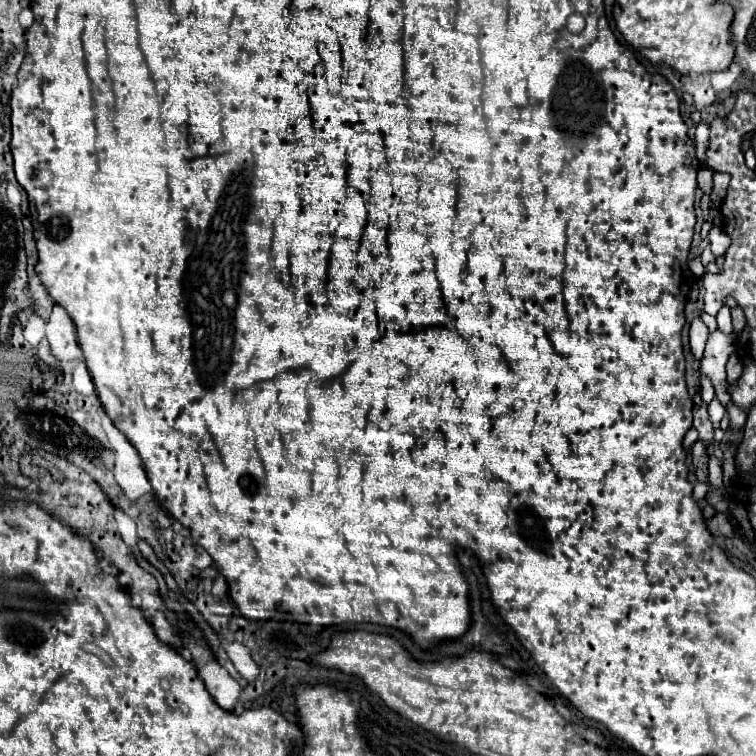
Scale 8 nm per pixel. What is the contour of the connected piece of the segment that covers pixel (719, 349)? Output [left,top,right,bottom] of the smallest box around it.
[700,330,734,406]

